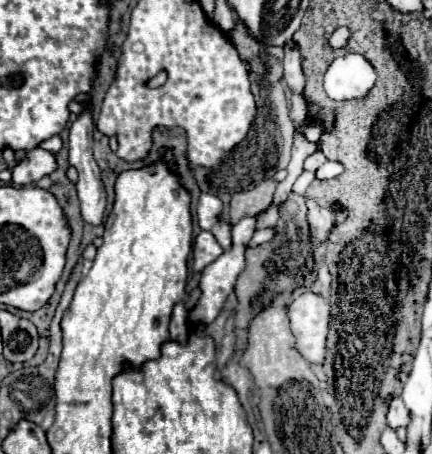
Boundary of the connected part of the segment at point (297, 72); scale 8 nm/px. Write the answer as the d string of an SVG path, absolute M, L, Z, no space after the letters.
M294 43L284 47L284 81L288 83L292 93L304 93L304 73L300 65L300 51Z

